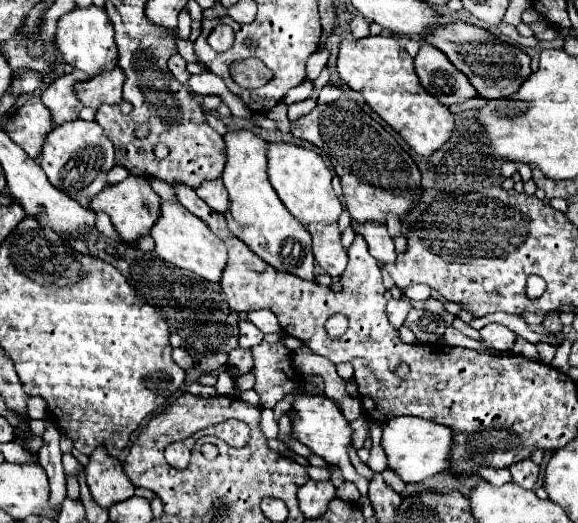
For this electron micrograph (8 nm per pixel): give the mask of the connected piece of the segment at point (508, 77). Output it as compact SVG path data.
M445 24L427 34L425 40L439 48L453 62L453 66L457 66L457 70L469 78L477 94L483 98L509 98L531 74L531 58L521 48L505 42L495 44L491 32L471 24Z

